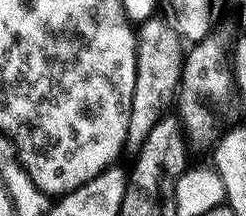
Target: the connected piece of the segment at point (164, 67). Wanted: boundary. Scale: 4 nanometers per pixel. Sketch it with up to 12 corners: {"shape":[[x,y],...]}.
{"shape":[[174,23],[137,28],[126,151],[176,103],[185,44]]}

